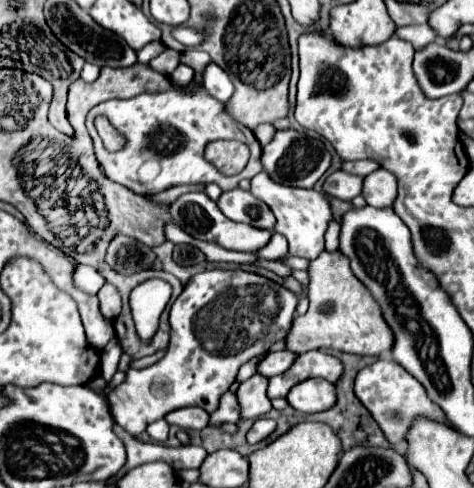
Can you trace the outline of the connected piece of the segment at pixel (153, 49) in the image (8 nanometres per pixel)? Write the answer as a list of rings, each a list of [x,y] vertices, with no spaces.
[[[155,41],[155,43],[149,43],[149,45],[145,45],[143,49],[139,49],[139,51],[137,51],[137,57],[139,57],[141,63],[147,63],[147,61],[151,61],[153,57],[157,57],[163,49],[165,49],[165,45],[163,45],[161,41]]]

